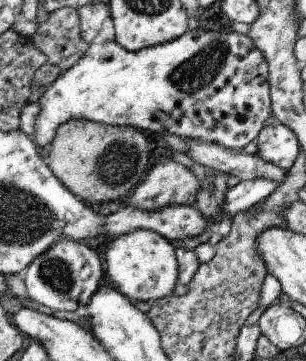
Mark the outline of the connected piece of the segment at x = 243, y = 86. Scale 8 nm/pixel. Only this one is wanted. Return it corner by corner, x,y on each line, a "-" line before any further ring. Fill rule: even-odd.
202,26
186,31
176,40
132,52
116,41
90,44
82,59
65,70
39,98
40,110
34,123
34,142
44,152
57,128
72,119
86,119
117,127
134,127
151,134
174,134
182,140
200,140
240,150
259,135
272,113
268,63
264,53
247,35
225,26

